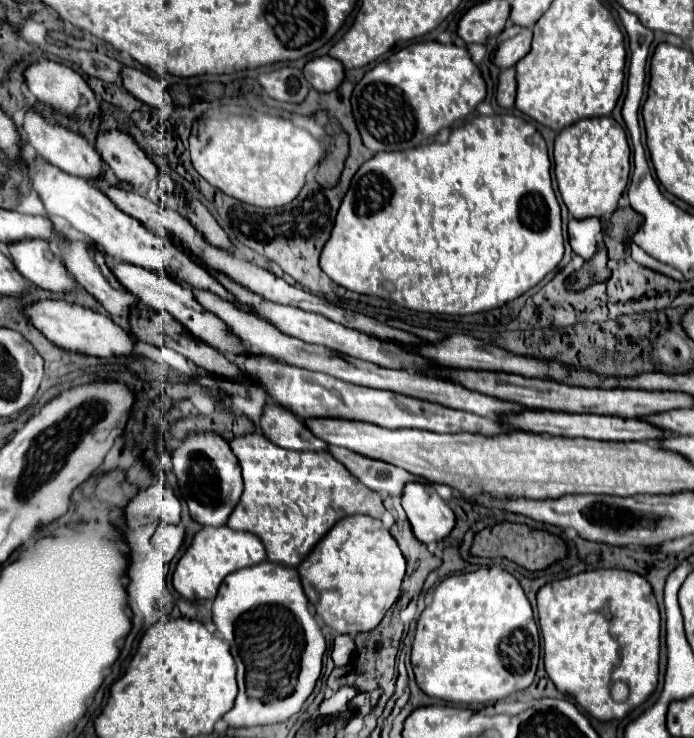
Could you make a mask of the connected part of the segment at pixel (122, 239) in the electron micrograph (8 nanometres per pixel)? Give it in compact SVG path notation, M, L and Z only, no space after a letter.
M34 158L34 188L40 194L48 214L64 218L74 230L82 232L94 244L98 244L98 248L112 260L136 264L136 266L142 266L152 272L166 272L168 276L174 276L176 280L182 280L184 284L190 284L190 288L194 288L194 290L212 292L212 294L220 296L222 300L234 304L238 310L258 316L252 306L240 304L232 292L228 292L206 268L198 266L190 256L186 256L184 250L178 250L178 246L174 246L174 242L148 230L142 222L134 220L132 216L126 216L122 210L118 210L112 204L112 200L102 190L88 184L86 180L70 176L70 174L62 172L60 168L54 168L52 164L46 164L46 160L42 160L42 158Z

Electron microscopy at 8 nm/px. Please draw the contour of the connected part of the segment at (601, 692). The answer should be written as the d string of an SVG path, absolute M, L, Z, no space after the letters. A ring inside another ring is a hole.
M612 568L612 570L586 570L586 572L580 572L576 576L568 576L568 578L562 578L562 580L552 580L548 584L544 584L538 594L536 594L536 604L538 604L538 624L540 624L540 630L542 630L542 638L544 638L544 666L546 666L546 674L548 678L554 682L554 686L562 692L562 694L568 694L572 696L592 718L596 720L620 720L624 718L632 708L640 706L656 688L658 684L658 654L660 654L660 612L658 612L658 604L656 604L656 598L652 594L652 588L650 584L636 572L630 572L630 570L620 570L620 568ZM614 680L624 680L628 686L630 686L630 696L626 702L614 702L610 698L610 686Z

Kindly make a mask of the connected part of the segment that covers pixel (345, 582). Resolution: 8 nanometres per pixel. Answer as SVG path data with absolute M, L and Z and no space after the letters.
M346 516L296 566L304 594L336 634L370 632L400 596L406 560L384 524L370 516Z

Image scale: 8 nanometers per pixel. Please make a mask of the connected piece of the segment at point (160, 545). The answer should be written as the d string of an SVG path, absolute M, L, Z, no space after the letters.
M162 522L162 524L158 524L156 534L152 536L152 546L158 552L164 550L166 556L174 558L182 546L182 540L184 540L184 528L182 526L168 526Z

